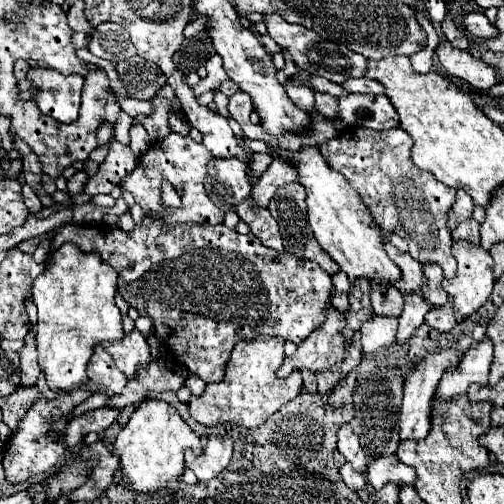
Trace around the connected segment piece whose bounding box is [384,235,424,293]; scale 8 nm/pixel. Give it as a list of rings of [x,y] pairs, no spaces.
[[[384,235],[384,249],[386,253],[392,257],[392,261],[400,267],[402,271],[402,277],[398,281],[394,281],[394,287],[402,293],[410,293],[410,291],[416,291],[422,281],[424,281],[424,273],[422,273],[422,265],[410,257],[410,253],[400,253],[390,241],[388,241],[388,235]]]

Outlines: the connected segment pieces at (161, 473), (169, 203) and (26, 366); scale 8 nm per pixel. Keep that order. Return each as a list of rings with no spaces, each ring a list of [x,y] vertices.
[[[146,395],[146,399],[134,409],[128,423],[118,431],[114,449],[120,457],[124,475],[132,481],[132,489],[144,495],[148,491],[160,491],[168,481],[180,479],[184,473],[184,449],[190,445],[194,453],[202,451],[202,439],[192,431],[192,427],[178,415],[178,411]]]
[[[164,181],[164,183],[162,183],[162,203],[164,203],[164,207],[172,207],[172,209],[182,205],[180,195],[172,189],[172,185],[170,185],[168,181]]]
[[[26,321],[26,325],[30,327],[28,329],[28,335],[24,337],[24,347],[18,351],[20,355],[20,369],[22,369],[22,385],[34,385],[38,381],[38,373],[40,373],[40,367],[38,367],[38,353],[36,353],[36,339],[34,339],[34,333],[32,333],[32,323]]]

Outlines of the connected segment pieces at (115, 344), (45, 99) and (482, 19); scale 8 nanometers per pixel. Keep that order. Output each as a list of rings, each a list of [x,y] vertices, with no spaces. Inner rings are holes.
[[[132,329],[128,333],[124,333],[122,339],[110,341],[102,347],[114,357],[118,369],[126,377],[134,377],[138,365],[148,365],[152,361],[146,337],[138,329]]]
[[[30,69],[28,79],[40,93],[34,97],[42,113],[54,117],[60,123],[72,123],[78,119],[80,95],[82,95],[82,77],[62,75],[54,69]]]
[[[480,11],[464,15],[460,25],[462,25],[462,29],[464,29],[466,33],[470,33],[472,37],[492,39],[492,37],[500,35],[500,33],[498,33],[498,29],[494,29],[494,25],[492,25],[492,23],[486,19],[486,15],[484,15],[484,13],[480,13]]]

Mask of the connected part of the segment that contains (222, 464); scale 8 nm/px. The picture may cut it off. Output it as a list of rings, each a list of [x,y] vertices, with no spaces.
[[[212,435],[200,455],[186,451],[186,465],[196,473],[198,481],[210,481],[226,469],[232,459],[232,437]]]

